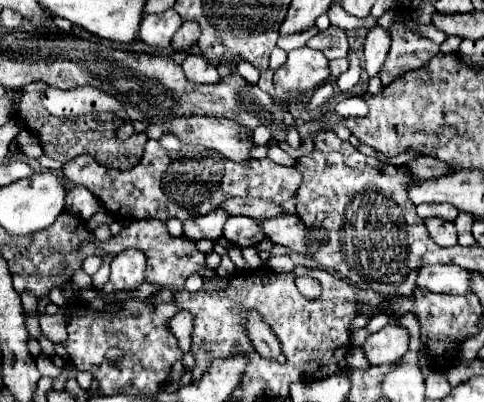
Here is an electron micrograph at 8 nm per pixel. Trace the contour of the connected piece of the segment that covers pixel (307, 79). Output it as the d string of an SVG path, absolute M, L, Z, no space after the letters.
M308 46L292 50L288 54L286 64L282 64L274 72L274 86L276 96L286 102L284 94L288 90L310 92L324 84L330 78L328 58L320 50L312 50Z

